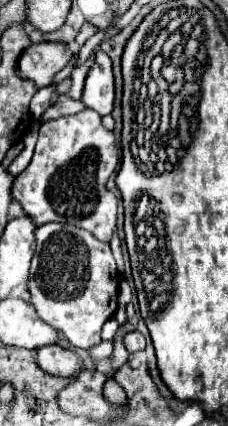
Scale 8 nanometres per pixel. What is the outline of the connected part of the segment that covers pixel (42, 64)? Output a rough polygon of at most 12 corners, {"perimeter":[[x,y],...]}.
{"perimeter":[[32,44],[18,74],[38,88],[72,60],[70,44]]}

